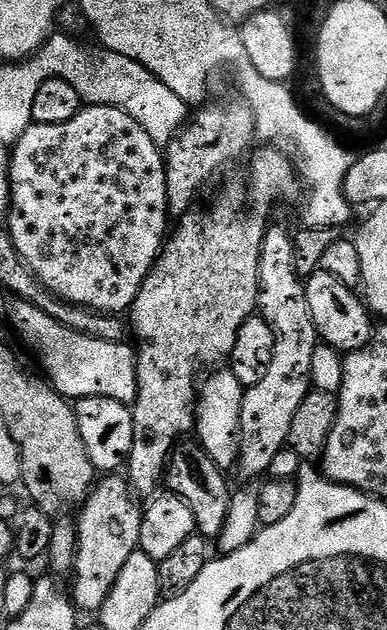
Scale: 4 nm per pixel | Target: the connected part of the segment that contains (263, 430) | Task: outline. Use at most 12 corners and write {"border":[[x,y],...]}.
{"border":[[267,226],[257,314],[276,349],[244,390],[237,474],[288,447],[320,346],[294,236]]}

